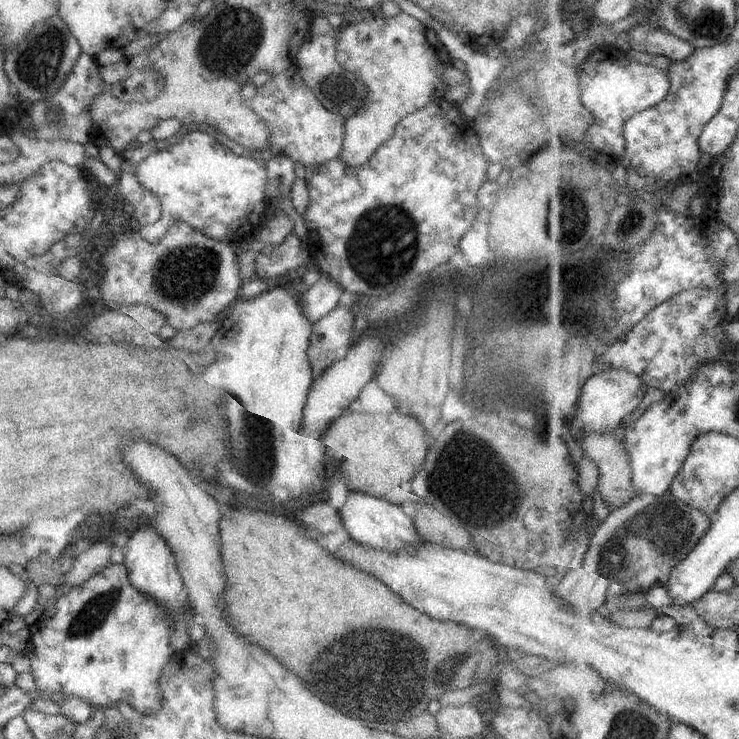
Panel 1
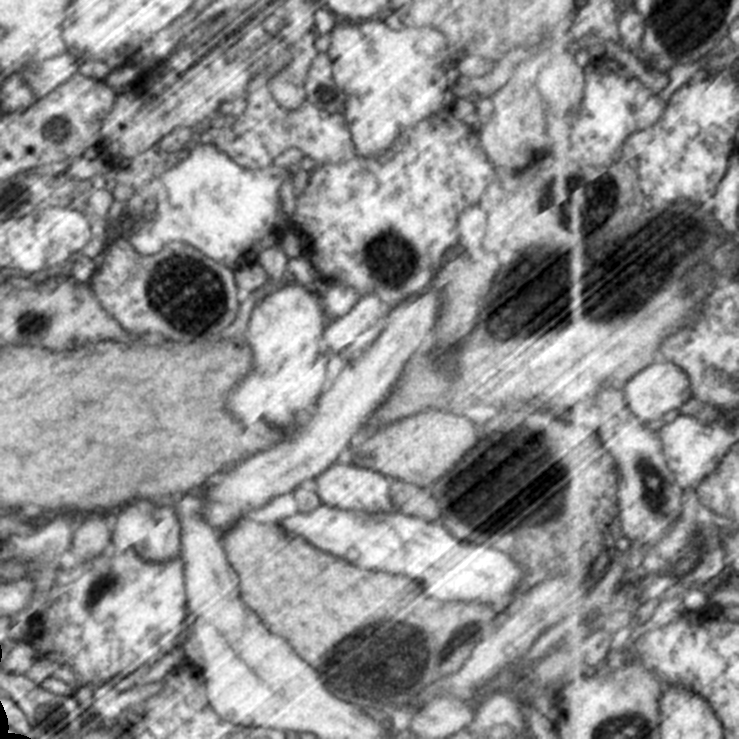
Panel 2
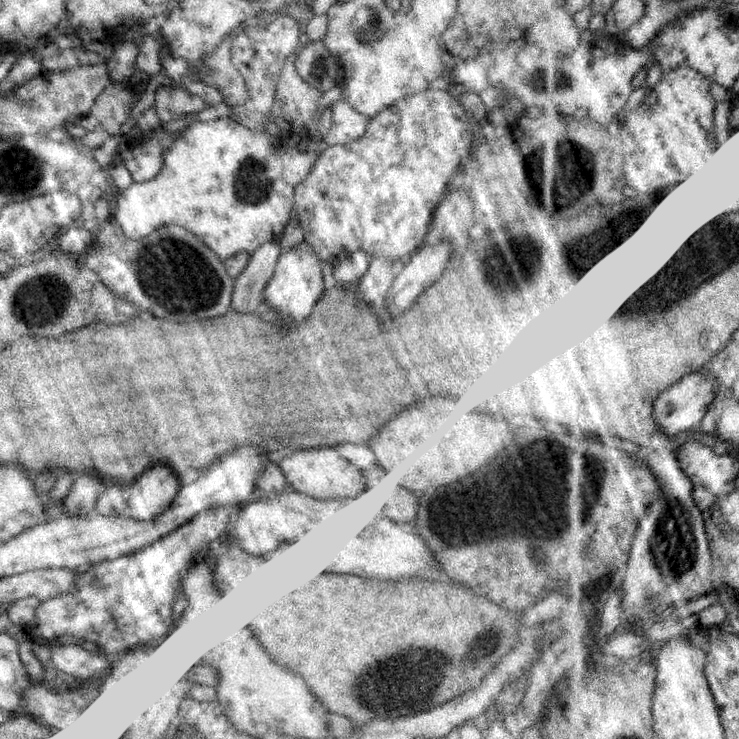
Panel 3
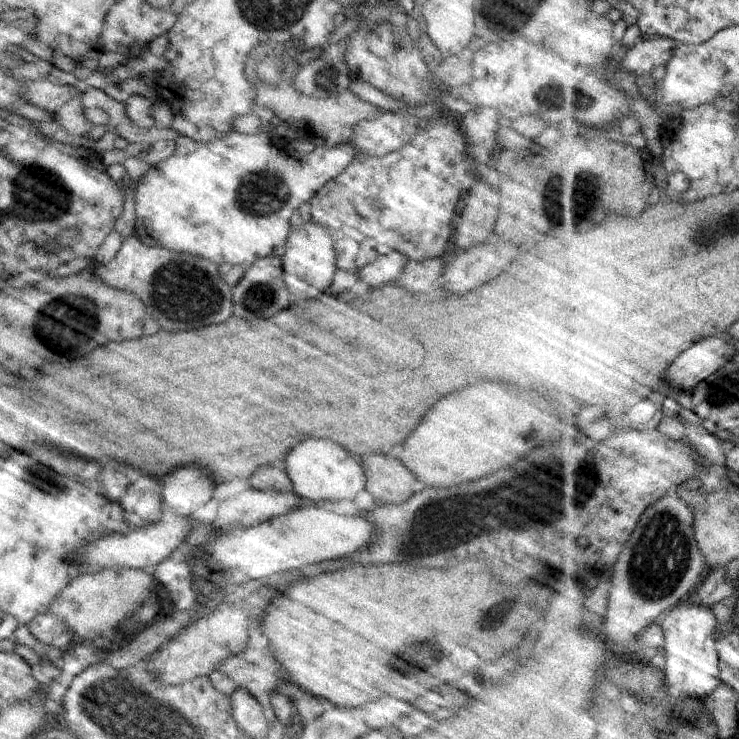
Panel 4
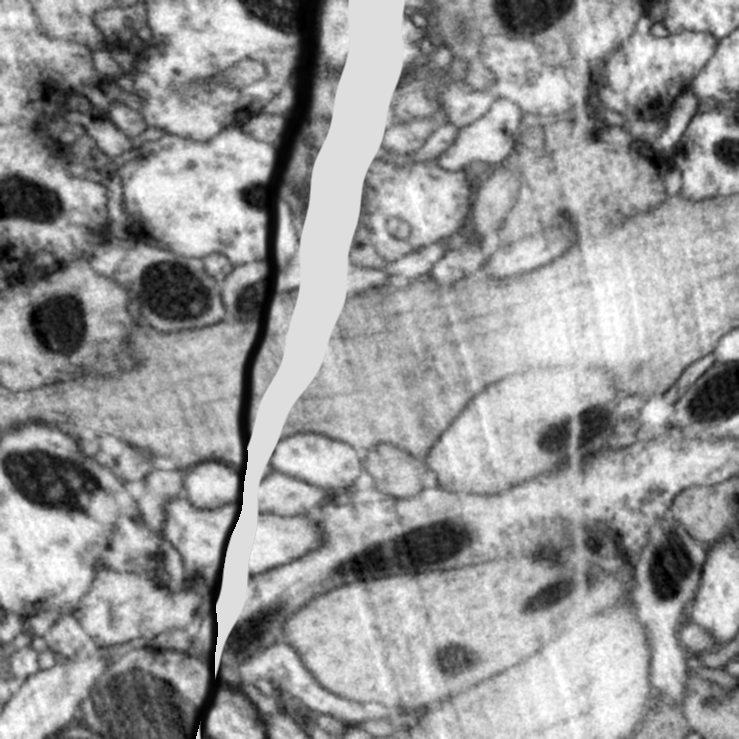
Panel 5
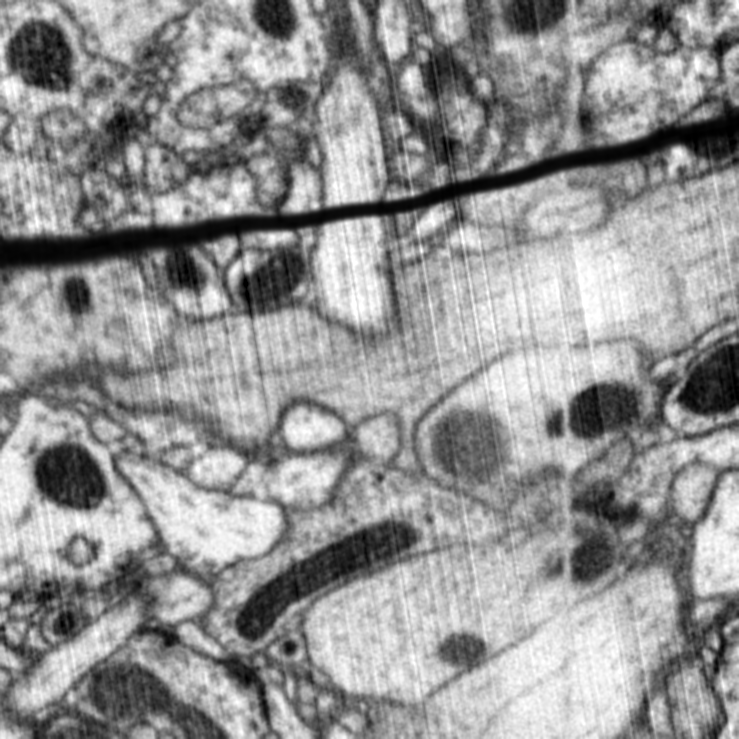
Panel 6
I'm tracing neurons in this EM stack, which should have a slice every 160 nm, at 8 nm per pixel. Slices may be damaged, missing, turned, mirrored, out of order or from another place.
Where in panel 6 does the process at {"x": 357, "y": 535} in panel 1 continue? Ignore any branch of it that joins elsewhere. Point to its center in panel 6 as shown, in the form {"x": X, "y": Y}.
{"x": 306, "y": 428}

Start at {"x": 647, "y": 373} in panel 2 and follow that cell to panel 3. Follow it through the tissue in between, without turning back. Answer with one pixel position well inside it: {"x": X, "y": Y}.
{"x": 682, "y": 408}

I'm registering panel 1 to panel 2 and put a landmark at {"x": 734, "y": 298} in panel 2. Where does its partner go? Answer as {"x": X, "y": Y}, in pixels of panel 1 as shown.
{"x": 712, "y": 296}

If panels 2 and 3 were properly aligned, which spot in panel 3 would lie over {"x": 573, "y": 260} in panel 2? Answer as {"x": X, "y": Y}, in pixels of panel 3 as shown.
{"x": 546, "y": 243}

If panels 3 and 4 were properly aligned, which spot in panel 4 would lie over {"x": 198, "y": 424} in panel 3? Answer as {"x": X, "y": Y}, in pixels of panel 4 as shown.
{"x": 210, "y": 439}

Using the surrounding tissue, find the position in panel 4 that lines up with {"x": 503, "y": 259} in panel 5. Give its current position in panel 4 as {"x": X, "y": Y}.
{"x": 487, "y": 255}

